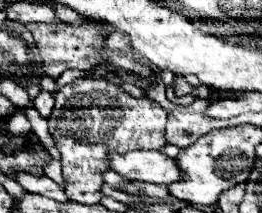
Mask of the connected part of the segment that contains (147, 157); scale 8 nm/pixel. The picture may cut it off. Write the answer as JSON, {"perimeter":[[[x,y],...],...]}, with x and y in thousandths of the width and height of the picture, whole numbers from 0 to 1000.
{"perimeter":[[[496,709],[481,728],[420,728],[420,784],[496,850],[565,850],[649,869],[702,831],[672,746],[618,709]]]}

